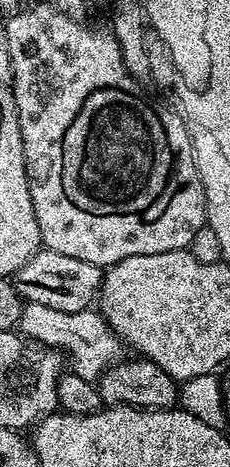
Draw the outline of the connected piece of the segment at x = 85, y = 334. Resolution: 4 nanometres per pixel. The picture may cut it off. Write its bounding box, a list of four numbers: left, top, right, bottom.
[17,301,124,382]

